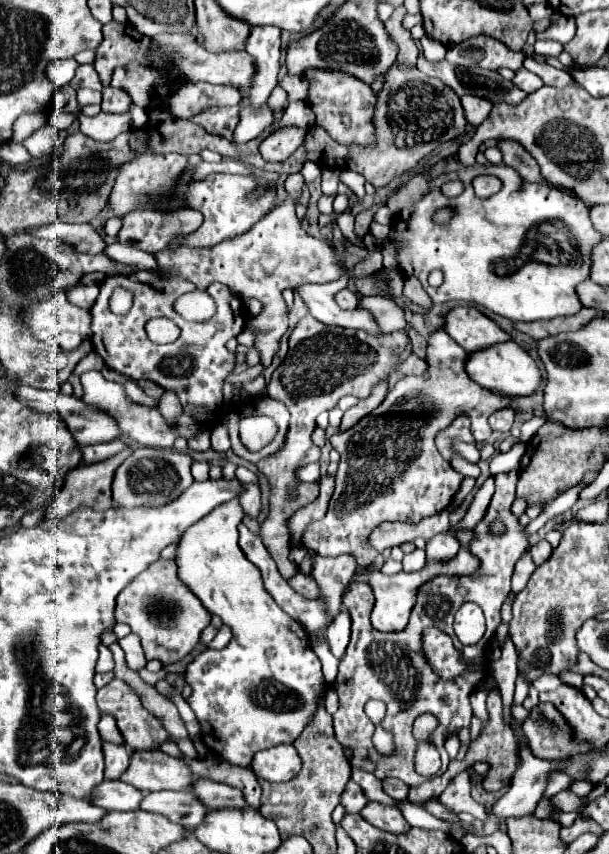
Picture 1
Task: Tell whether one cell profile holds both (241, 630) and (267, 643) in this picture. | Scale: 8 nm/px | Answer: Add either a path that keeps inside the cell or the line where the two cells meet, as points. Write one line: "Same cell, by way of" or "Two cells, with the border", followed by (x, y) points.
Same cell, by way of (255, 631)

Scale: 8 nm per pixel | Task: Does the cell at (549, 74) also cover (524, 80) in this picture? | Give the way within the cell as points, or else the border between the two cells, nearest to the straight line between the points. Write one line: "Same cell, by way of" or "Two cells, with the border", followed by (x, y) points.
Two cells, with the border (523, 68), (532, 71), (534, 74), (537, 74), (544, 81), (544, 85)

